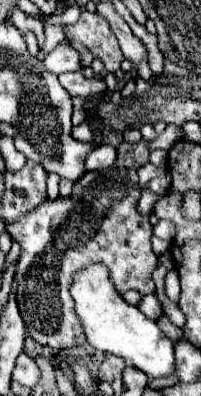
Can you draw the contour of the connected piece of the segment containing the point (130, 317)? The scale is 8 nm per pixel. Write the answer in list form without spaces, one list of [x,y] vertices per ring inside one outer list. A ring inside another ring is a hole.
[[[102,263],[88,265],[72,277],[70,295],[74,299],[76,317],[84,327],[86,341],[102,353],[122,357],[128,365],[138,367],[148,377],[164,377],[174,371],[174,347],[158,329],[156,321],[148,319],[138,307],[126,303],[110,281],[110,271]]]

